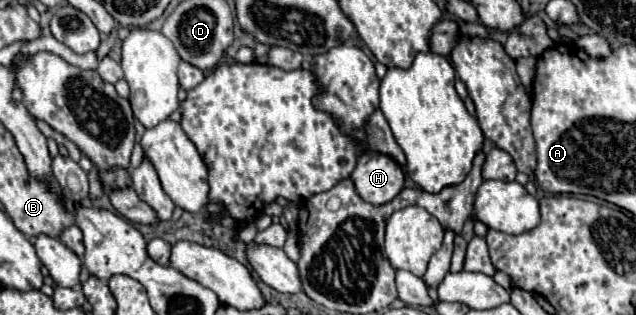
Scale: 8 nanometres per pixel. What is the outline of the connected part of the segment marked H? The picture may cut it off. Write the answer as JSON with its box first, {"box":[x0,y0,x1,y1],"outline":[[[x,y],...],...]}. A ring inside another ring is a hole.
{"box":[351,150,405,206],"outline":[[[369,150],[359,154],[351,180],[355,182],[357,194],[365,202],[381,206],[391,202],[401,192],[405,174],[403,168],[391,156]]]}

